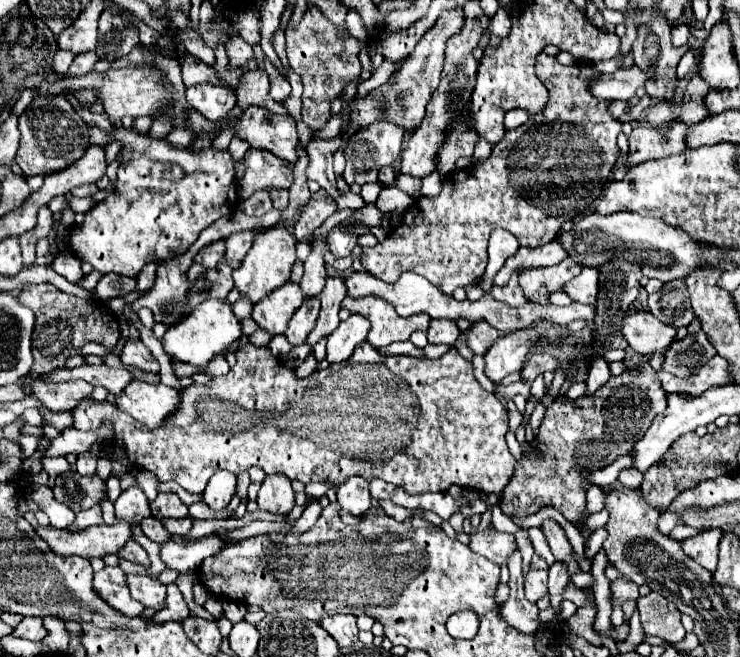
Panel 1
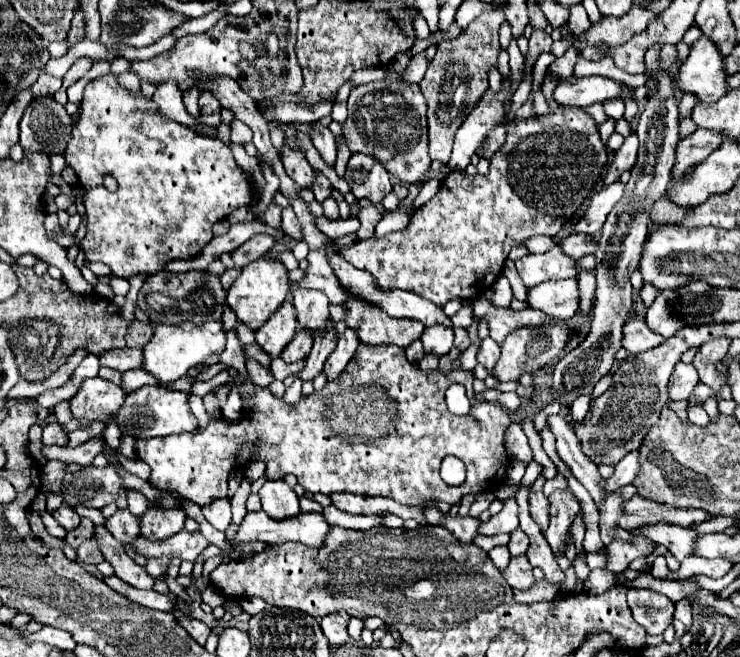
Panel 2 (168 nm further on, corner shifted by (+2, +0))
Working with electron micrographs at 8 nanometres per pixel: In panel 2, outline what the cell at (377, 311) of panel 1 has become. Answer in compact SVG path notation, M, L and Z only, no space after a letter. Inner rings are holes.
M350 298L344 304L330 306L330 318L334 322L344 320L356 330L360 342L364 344L396 344L406 348L424 332L422 322L390 318L376 304L360 298Z

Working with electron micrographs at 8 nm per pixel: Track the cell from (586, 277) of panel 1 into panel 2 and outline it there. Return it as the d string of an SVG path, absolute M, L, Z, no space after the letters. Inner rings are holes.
M568 278L568 280L542 282L540 286L534 286L528 290L526 302L532 308L538 308L538 310L544 310L546 314L568 320L578 312L578 302L580 302L578 280Z

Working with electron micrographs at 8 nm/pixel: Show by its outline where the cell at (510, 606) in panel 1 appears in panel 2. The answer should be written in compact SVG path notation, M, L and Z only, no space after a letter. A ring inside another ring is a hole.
M514 530L512 532L512 540L508 544L508 550L510 550L510 556L520 556L520 554L526 554L528 550L528 536L522 532L522 530Z

